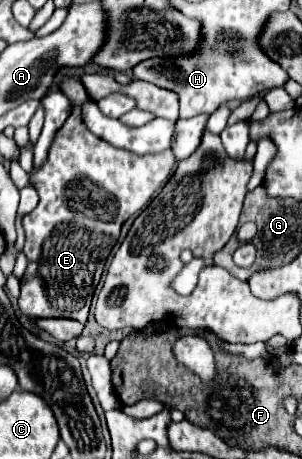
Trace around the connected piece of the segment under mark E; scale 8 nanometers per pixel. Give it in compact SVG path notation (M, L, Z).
M65 77L60 91L70 97L74 109L58 129L46 163L32 179L40 203L22 219L28 269L20 279L22 293L18 307L32 319L64 317L86 323L94 289L100 281L106 257L120 237L122 223L152 201L154 193L172 175L176 157L170 149L140 157L132 151L112 147L90 133L82 121L82 105L90 98L81 78Z

